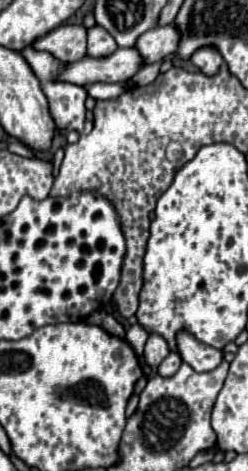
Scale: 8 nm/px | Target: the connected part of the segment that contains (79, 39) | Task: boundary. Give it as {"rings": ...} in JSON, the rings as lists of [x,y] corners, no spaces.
{"rings":[[[60,25],[46,35],[38,37],[32,47],[46,51],[62,63],[78,61],[86,55],[86,27],[82,25]]]}

